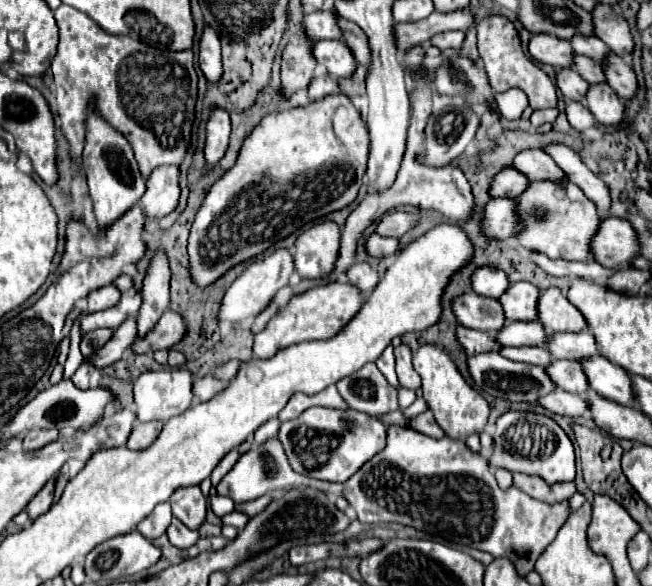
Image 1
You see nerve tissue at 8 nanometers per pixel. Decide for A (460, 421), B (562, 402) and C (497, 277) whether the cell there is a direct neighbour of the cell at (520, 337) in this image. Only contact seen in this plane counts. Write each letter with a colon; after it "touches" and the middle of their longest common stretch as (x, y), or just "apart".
A: apart
B: apart
C: apart

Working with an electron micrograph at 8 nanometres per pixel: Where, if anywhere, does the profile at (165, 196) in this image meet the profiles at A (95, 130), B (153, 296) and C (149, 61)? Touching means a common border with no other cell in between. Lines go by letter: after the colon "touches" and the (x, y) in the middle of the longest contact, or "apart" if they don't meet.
A: touches (144, 191)
B: apart
C: touches (161, 165)

